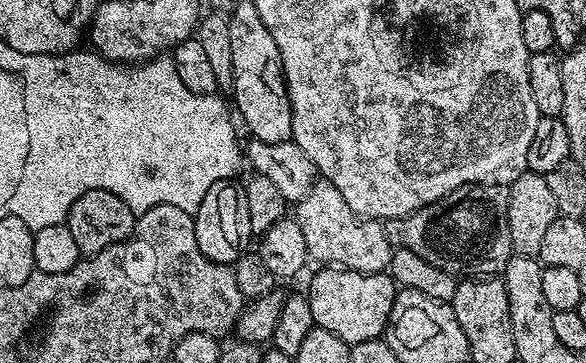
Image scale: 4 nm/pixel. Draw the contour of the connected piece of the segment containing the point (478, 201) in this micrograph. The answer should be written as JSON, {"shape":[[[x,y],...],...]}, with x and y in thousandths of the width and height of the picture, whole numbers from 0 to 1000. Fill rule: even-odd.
{"shape":[[[805,504],[696,592],[654,614],[669,683],[705,686],[732,730],[778,763],[852,763],[875,700],[865,606],[865,515],[857,504]]]}

